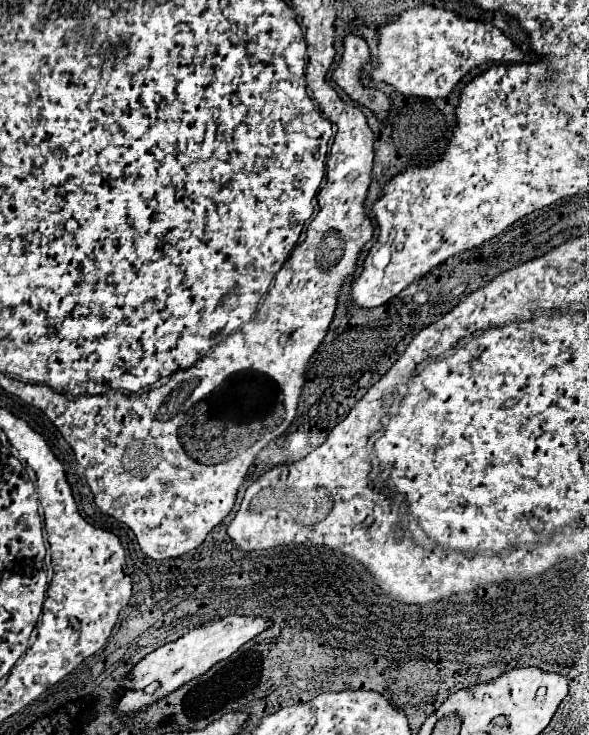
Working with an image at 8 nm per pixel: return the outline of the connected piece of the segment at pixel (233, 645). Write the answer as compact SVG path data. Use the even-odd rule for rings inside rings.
M228 615L228 617L220 617L214 621L204 623L198 629L192 629L190 633L186 633L184 637L180 637L178 641L166 643L162 647L158 647L154 653L146 655L136 667L134 671L124 679L124 687L126 691L120 695L118 699L118 713L122 715L132 715L138 709L166 697L168 693L176 691L180 685L188 683L190 679L200 677L202 673L206 673L212 665L216 665L222 659L228 659L234 651L238 651L244 643L248 643L250 639L254 639L256 635L260 635L262 631L266 631L272 623L264 617L250 617L250 615ZM158 681L160 687L154 695L146 695L144 689Z

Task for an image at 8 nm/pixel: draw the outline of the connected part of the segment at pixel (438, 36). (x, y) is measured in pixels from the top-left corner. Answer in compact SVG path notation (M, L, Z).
M424 5L424 7L404 9L400 15L396 15L392 21L388 21L384 27L378 29L378 67L370 71L370 79L384 81L402 95L434 101L434 99L446 99L464 75L482 65L516 63L516 61L522 61L522 51L492 23L464 19L442 7Z

